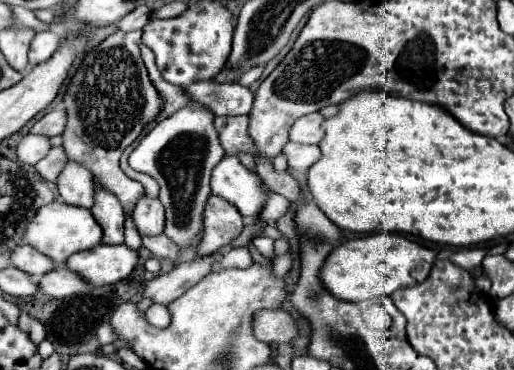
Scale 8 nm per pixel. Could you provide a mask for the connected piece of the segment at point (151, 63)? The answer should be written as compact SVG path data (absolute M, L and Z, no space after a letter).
M141 42L139 46L141 46L143 62L145 62L147 70L149 70L149 78L151 78L151 82L155 84L155 88L159 90L159 94L165 98L165 106L163 106L161 114L155 118L157 122L161 122L163 118L171 116L177 108L183 108L185 104L191 104L191 100L187 98L187 94L183 94L183 88L181 88L181 86L173 86L173 84L169 84L169 82L163 80L163 76L159 74L159 68L157 68L157 64L155 64L155 56L149 52L147 46L143 46L143 42Z

